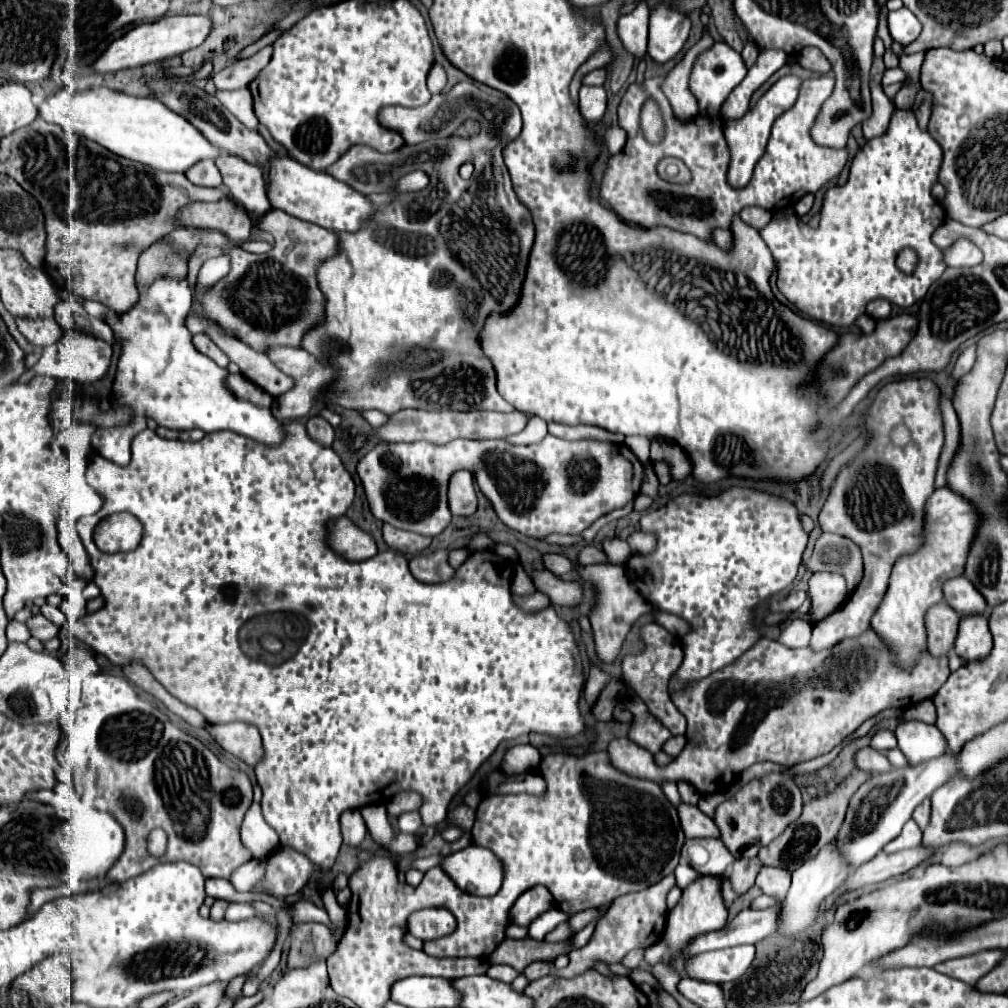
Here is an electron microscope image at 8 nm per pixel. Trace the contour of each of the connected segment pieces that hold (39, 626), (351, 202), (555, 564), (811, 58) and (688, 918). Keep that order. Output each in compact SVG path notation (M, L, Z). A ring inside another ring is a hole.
M37 611L25 621L25 625L27 625L31 637L37 637L39 641L53 639L53 637L57 637L57 633L59 633L59 627L55 627L51 621L47 621L47 619L45 619L41 613L37 613Z
M277 155L273 163L269 163L267 191L273 209L281 209L297 219L321 225L329 231L359 231L363 221L367 221L375 211L375 205L365 195L351 189L347 183L337 181L325 171L313 171L311 167L305 167L295 159L281 155Z
M543 555L543 567L561 577L571 571L571 561L565 555Z
M805 47L799 55L803 69L815 71L815 73L829 73L831 71L831 63L829 59L825 59L825 55L817 49L817 47Z
M699 875L691 885L687 885L683 889L683 895L679 899L679 903L669 911L667 915L667 927L665 927L665 941L669 945L669 965L675 965L675 959L679 953L683 953L683 949L687 947L687 943L707 931L717 931L721 927L725 927L727 923L727 907L721 895L721 885L723 885L725 877L709 877L709 875Z

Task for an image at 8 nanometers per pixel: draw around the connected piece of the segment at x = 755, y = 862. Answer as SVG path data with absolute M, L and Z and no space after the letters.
M759 857L753 859L737 859L731 869L729 869L729 879L733 883L733 889L737 893L747 893L749 887L753 887L755 877L759 873L759 869L763 867Z

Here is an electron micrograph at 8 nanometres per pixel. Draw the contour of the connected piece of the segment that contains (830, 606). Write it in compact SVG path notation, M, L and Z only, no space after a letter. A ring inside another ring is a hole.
M816 572L809 579L809 619L811 623L817 623L825 619L825 615L831 615L847 597L847 585L845 579L837 573Z

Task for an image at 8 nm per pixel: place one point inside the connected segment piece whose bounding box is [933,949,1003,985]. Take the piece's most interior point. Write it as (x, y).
(970, 969)

